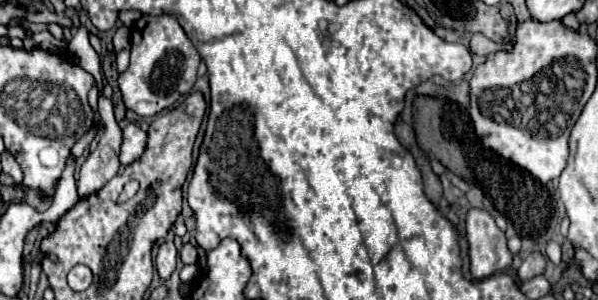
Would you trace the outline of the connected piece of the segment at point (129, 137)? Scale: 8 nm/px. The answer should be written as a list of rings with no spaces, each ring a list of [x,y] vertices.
[[[127,125],[123,129],[123,145],[121,145],[121,163],[129,165],[131,161],[137,161],[143,155],[143,149],[147,145],[147,133],[141,131],[137,125]]]

